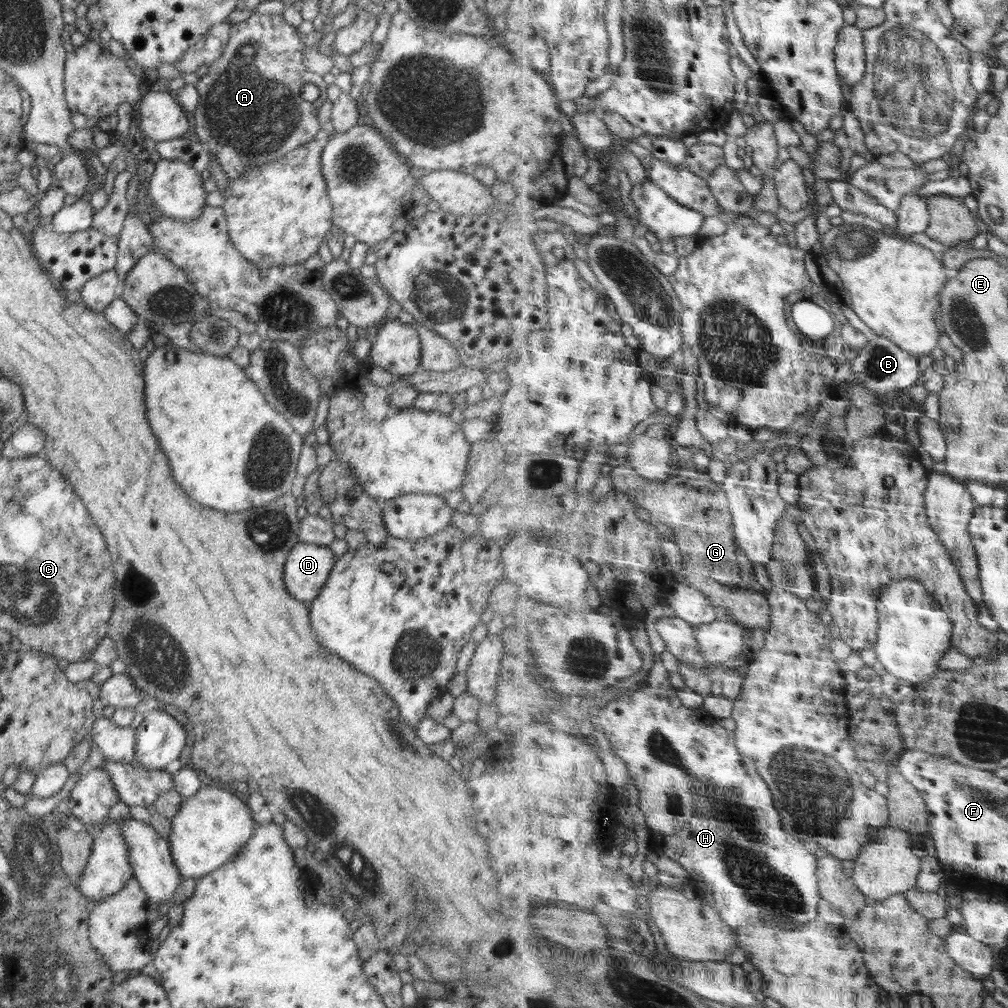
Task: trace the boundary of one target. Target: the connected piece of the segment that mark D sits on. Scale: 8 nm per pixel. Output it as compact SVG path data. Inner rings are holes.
M298 542L284 564L284 585L296 600L310 604L322 592L337 559L324 545Z

